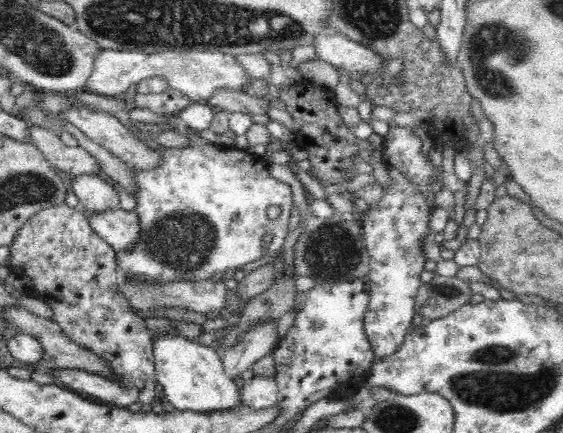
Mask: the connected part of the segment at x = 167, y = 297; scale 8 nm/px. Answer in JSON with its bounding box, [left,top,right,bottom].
[121,280,229,316]

